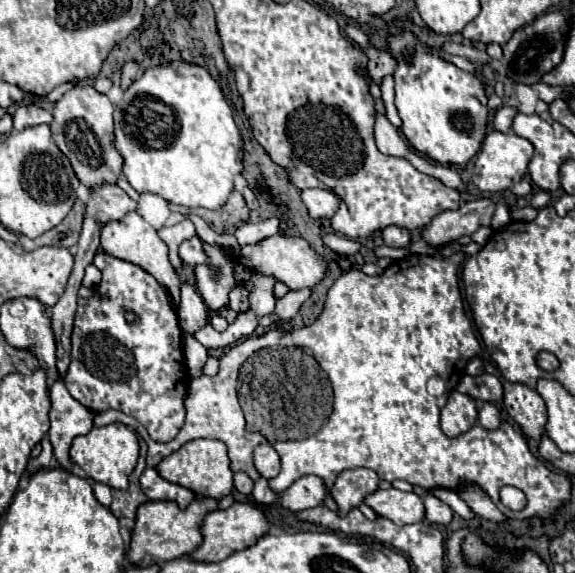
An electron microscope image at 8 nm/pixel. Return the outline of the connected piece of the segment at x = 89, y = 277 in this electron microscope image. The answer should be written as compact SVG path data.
M89 265L89 268L85 269L84 278L82 280L82 285L87 288L93 288L99 284L101 281L102 274L97 273L97 268L95 265Z

